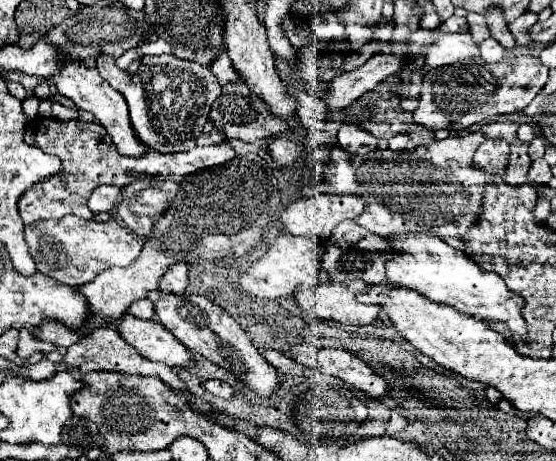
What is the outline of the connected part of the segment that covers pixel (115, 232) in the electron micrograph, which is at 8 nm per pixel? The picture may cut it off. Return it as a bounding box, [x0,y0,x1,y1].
[25,216,145,288]

